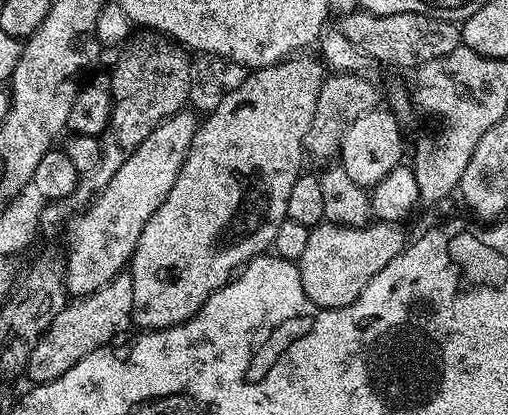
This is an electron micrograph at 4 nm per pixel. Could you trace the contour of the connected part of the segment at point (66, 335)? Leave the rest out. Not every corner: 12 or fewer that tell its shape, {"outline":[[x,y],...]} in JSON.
{"outline":[[132,278],[69,300],[26,370],[44,385],[130,325]]}

